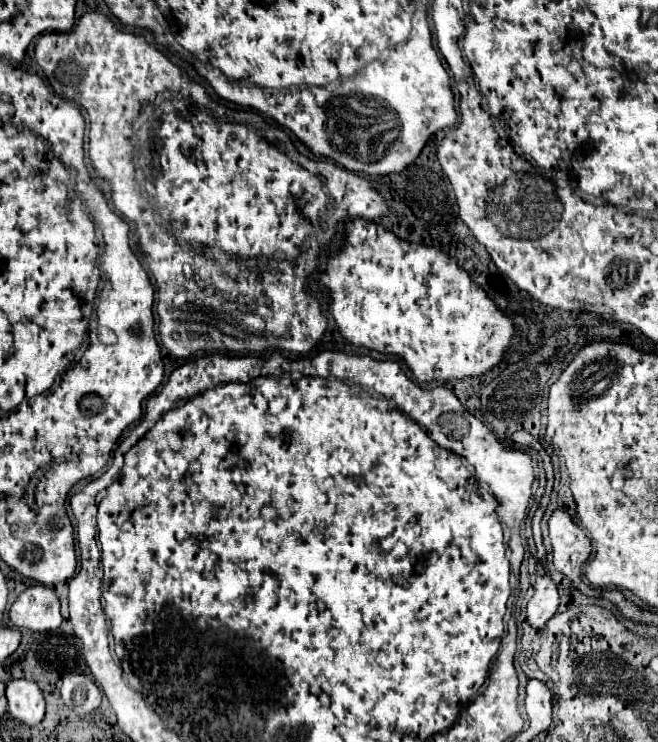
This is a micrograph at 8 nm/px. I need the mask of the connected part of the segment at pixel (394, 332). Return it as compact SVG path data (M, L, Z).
M356 218L346 224L346 230L348 238L344 250L330 258L322 274L322 282L330 288L332 316L346 340L402 358L420 382L480 376L500 364L514 336L514 324L496 308L488 294L472 282L468 272L462 270L454 258L424 244L404 242L370 220Z

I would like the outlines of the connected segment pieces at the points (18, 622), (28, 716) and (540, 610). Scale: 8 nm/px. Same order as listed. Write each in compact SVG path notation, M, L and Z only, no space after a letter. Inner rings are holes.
M40 584L26 588L10 608L10 624L32 632L56 630L62 624L62 614L54 590Z
M12 680L6 686L8 712L14 720L34 726L44 718L44 698L32 680Z
M538 564L534 596L528 602L528 622L534 628L542 628L556 614L558 604L560 604L558 588L552 582L550 574L544 570L544 566Z

